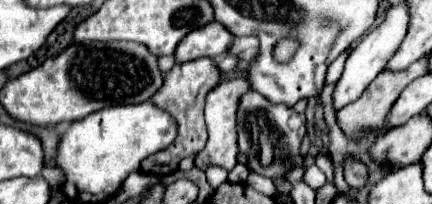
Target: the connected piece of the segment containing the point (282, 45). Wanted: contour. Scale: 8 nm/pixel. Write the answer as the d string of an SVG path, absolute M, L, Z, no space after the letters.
M280 38L274 46L274 60L276 62L288 62L296 54L298 46L300 44L296 42L296 38Z

